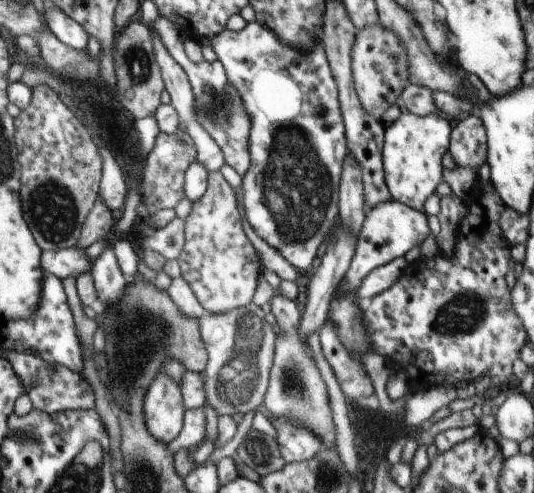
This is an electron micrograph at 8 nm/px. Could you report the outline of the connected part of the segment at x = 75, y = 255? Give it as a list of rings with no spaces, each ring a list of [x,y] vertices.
[[[72,247],[55,251],[43,251],[41,265],[44,270],[48,270],[52,275],[64,280],[68,277],[80,276],[90,273],[93,262],[90,261],[86,249]]]

